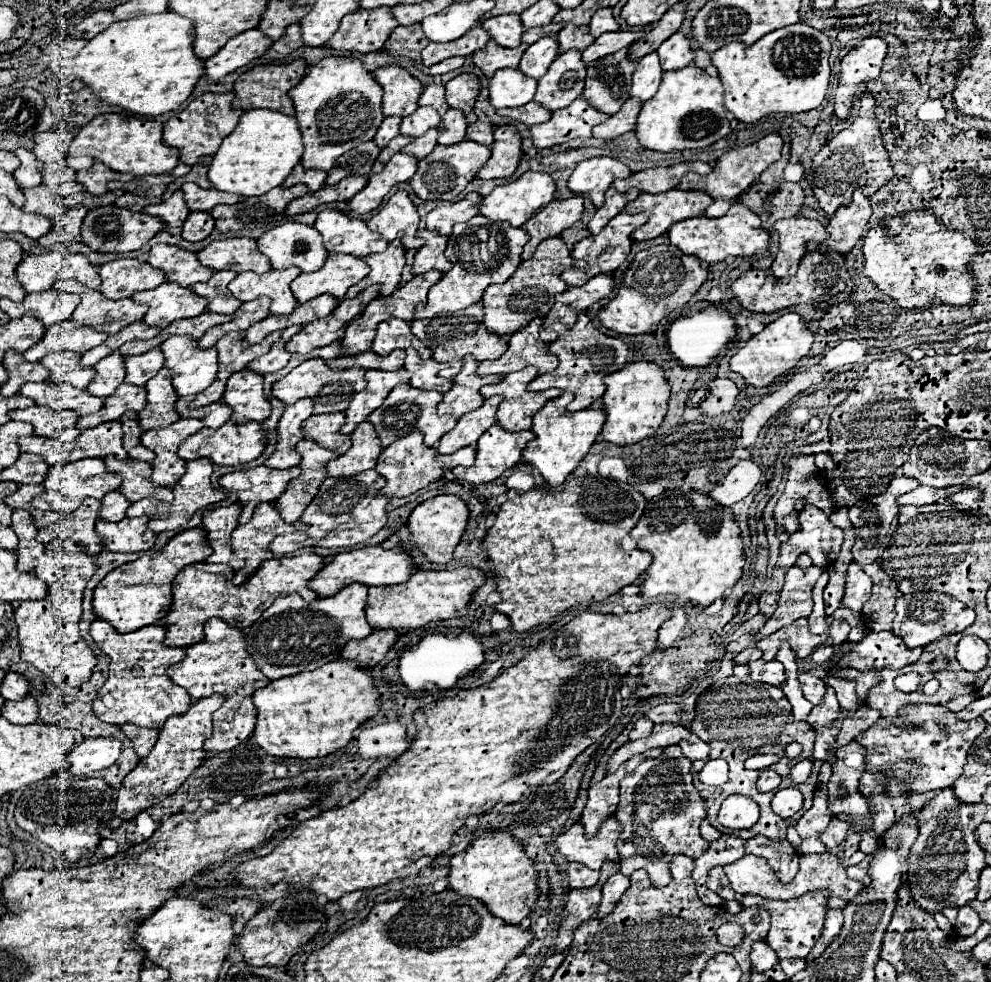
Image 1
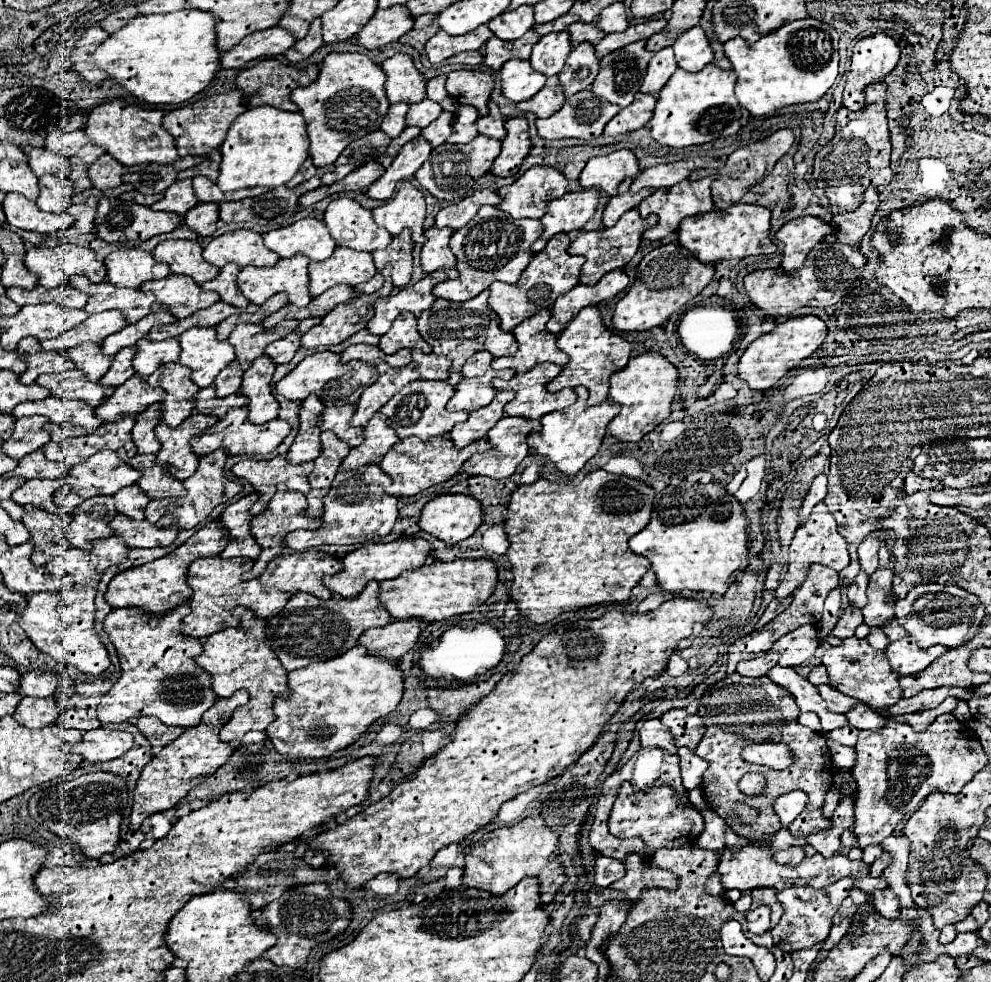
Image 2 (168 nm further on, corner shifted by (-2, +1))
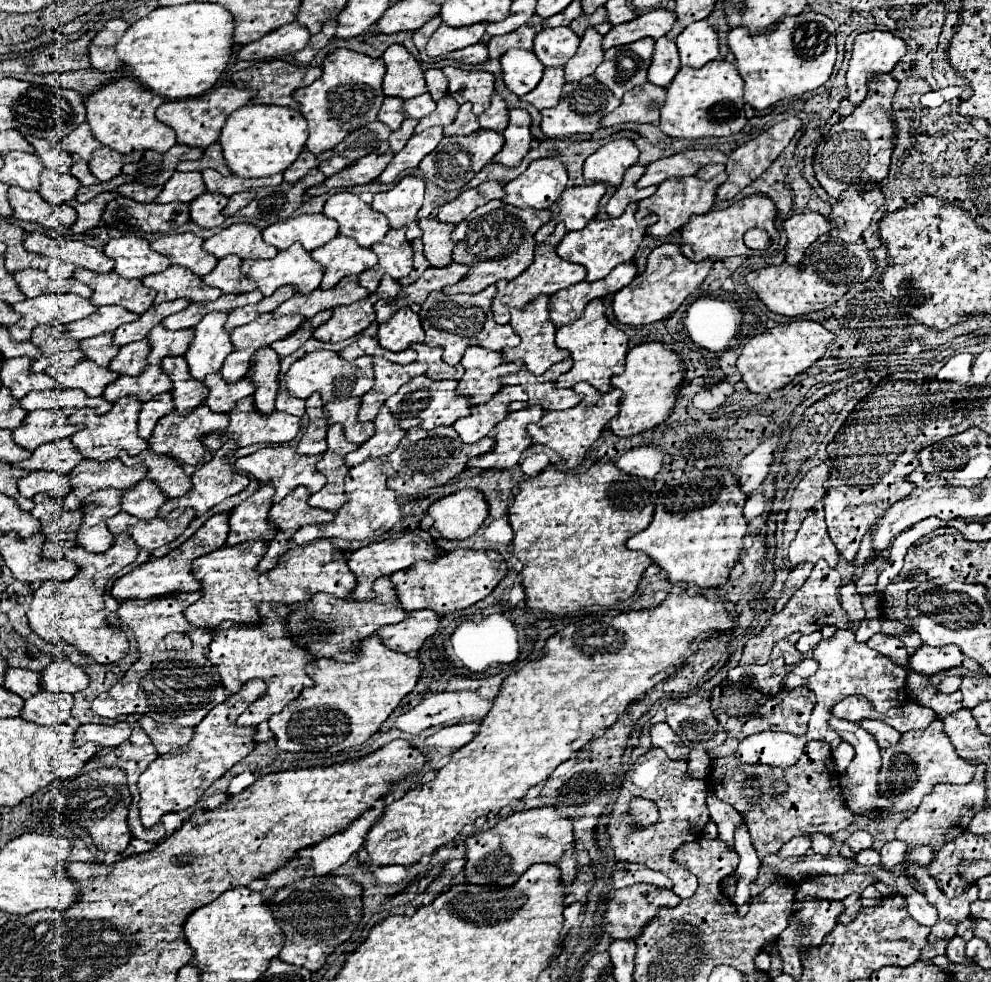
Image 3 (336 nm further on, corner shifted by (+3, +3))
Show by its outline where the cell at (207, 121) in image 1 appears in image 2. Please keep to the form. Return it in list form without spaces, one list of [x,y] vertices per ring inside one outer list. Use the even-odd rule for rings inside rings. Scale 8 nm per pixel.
[[[231,90],[225,94],[215,94],[209,98],[189,102],[181,108],[167,112],[163,116],[163,128],[175,138],[175,146],[179,150],[179,156],[187,156],[187,154],[207,156],[213,148],[219,148],[223,144],[229,126],[245,110],[247,110],[247,106],[243,102],[243,94],[239,90]]]

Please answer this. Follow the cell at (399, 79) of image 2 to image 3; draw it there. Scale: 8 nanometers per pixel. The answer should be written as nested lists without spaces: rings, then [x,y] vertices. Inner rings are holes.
[[[390,46],[384,56],[386,64],[386,76],[382,82],[382,90],[386,96],[396,98],[414,98],[426,92],[424,84],[424,72],[418,66],[416,58],[404,48],[404,46]]]

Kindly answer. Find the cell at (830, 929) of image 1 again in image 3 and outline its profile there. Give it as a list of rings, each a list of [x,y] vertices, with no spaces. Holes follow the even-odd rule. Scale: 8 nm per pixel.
[[[850,894],[848,898],[842,900],[842,904],[844,904],[844,912],[838,916],[838,922],[850,922],[854,914],[858,914],[858,908],[860,908],[858,894]]]

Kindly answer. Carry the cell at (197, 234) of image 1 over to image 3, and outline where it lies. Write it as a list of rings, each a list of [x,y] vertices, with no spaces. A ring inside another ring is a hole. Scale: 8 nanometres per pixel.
[[[202,194],[196,200],[192,200],[190,206],[190,218],[200,228],[214,228],[220,226],[226,218],[222,216],[222,208],[228,204],[228,198],[222,194]]]

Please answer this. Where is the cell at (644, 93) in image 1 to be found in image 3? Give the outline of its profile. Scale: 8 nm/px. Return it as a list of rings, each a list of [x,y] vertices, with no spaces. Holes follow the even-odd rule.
[[[666,38],[656,40],[654,56],[646,80],[656,86],[668,86],[678,70],[680,70],[680,58],[678,58],[676,44]]]

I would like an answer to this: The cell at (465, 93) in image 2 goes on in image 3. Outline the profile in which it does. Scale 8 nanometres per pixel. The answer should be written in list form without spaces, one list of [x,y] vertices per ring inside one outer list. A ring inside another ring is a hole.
[[[446,66],[444,74],[448,78],[448,92],[458,104],[470,102],[474,106],[472,112],[476,116],[480,116],[490,106],[490,96],[494,92],[494,76],[490,72]]]

